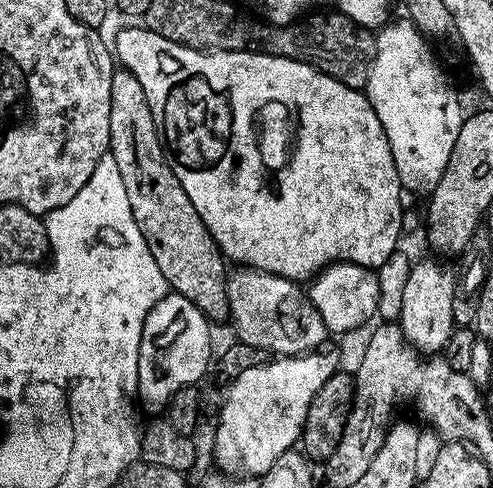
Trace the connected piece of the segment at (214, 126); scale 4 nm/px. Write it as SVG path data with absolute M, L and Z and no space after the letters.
M143 26L124 28L117 34L114 56L126 71L138 78L146 93L146 102L150 102L150 114L154 114L160 141L164 144L164 159L170 170L174 170L174 178L182 182L186 198L194 202L198 218L202 218L206 230L210 230L214 242L229 261L237 260L240 263L237 265L257 272L269 272L287 280L308 282L329 264L347 262L380 270L391 258L400 240L400 227L404 224L404 204L400 201L402 189L394 166L394 154L390 154L390 142L386 142L386 130L382 130L382 122L378 122L374 106L370 106L367 95L361 89L346 86L333 76L290 58L267 56L261 52L199 52L196 48L170 42L162 38L162 34L149 32Z

